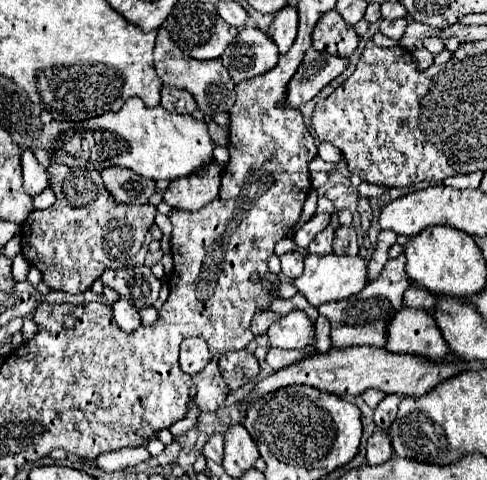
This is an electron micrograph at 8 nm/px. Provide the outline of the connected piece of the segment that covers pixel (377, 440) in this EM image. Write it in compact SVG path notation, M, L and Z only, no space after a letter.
M374 432L368 438L368 446L366 446L366 460L368 464L382 464L386 460L392 458L392 446L388 440L386 432Z

